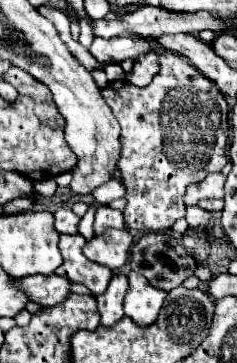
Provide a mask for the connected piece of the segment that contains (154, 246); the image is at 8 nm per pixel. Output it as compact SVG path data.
M168 232L160 234L144 234L130 252L130 268L138 274L142 274L152 286L162 290L172 290L180 286L186 278L190 278L196 270L196 260L186 252L186 248L180 244L178 238L174 238Z

